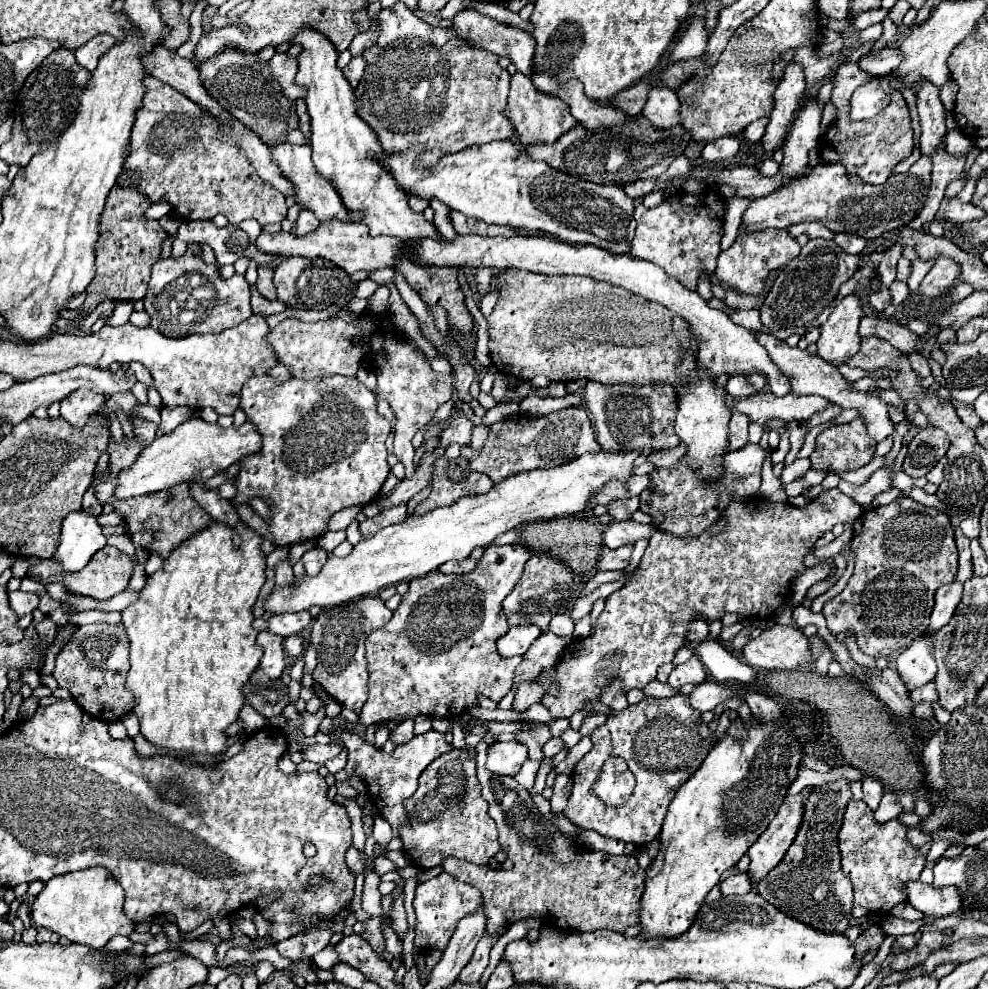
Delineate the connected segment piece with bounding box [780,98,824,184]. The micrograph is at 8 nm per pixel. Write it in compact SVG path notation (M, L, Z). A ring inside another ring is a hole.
M810 98L804 102L804 108L798 110L798 116L784 140L784 162L780 164L782 184L790 184L800 172L808 166L808 152L818 144L818 138L822 136L820 118L822 118L822 106L816 102L816 98Z

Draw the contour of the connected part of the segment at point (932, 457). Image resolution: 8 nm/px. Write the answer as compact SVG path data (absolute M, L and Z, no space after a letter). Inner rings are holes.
M924 428L908 444L908 454L904 458L902 470L912 478L926 476L936 462L946 454L950 440L940 428Z

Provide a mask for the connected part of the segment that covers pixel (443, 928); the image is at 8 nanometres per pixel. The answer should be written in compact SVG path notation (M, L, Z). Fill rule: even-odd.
M442 872L440 876L426 880L422 884L418 884L416 888L416 898L414 898L414 906L416 906L416 938L414 938L414 946L418 950L444 950L450 936L454 934L456 924L468 916L474 914L480 908L482 902L482 894L470 886L464 884L460 880L454 880L454 876Z

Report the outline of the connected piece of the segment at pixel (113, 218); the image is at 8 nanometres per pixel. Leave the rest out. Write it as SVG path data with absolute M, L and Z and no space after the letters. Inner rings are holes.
M114 186L106 200L106 208L100 216L100 238L96 242L96 276L86 288L86 300L82 304L84 314L90 314L106 298L136 302L146 294L150 280L150 268L160 258L160 246L168 238L158 220L146 220L144 210L150 206L146 196L136 188Z

